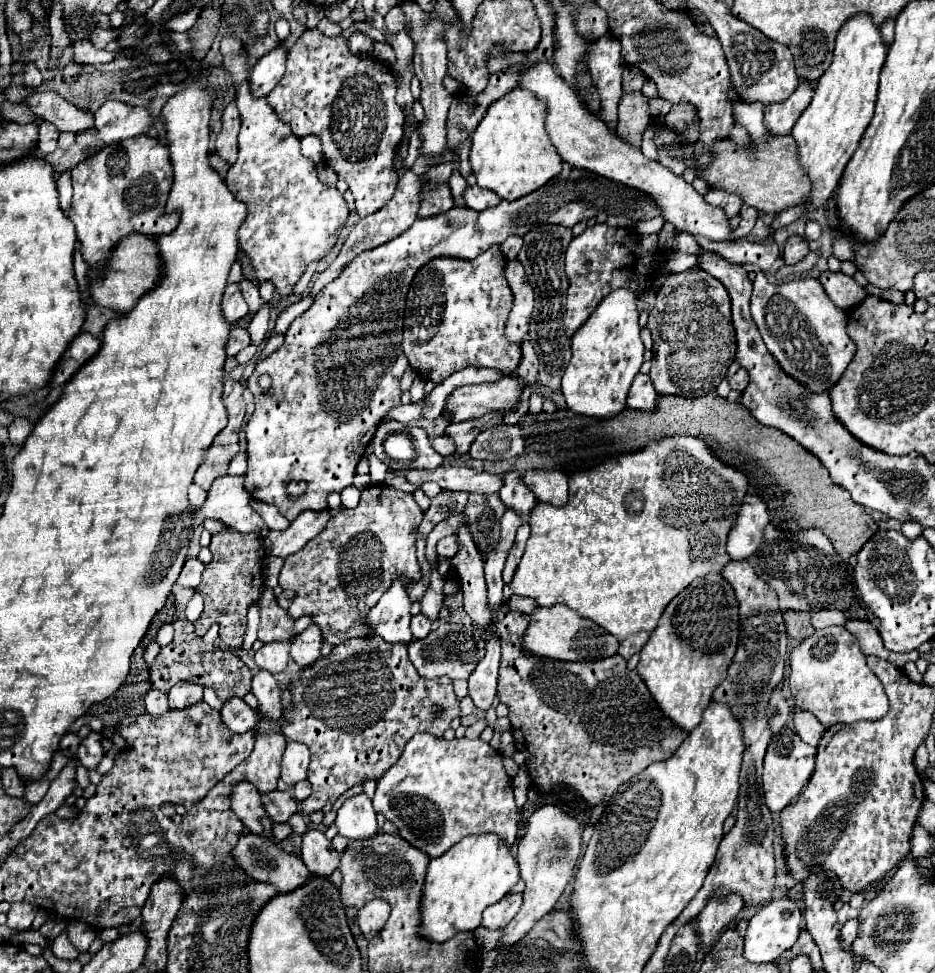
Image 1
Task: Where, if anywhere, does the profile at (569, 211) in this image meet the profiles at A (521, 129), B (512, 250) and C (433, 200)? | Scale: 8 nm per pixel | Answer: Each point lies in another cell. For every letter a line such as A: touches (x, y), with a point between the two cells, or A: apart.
A: touches (537, 188)
B: touches (511, 235)
C: touches (436, 215)

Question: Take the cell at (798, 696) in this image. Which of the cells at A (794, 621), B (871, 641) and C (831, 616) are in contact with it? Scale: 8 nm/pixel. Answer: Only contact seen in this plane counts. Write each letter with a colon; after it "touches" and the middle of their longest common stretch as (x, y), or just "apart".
A: touches (805, 638)
B: touches (856, 638)
C: touches (829, 626)

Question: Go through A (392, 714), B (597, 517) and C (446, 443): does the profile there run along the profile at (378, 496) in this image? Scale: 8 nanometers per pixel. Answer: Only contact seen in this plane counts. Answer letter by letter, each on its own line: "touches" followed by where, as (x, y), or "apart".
A: touches (350, 638)
B: apart
C: apart

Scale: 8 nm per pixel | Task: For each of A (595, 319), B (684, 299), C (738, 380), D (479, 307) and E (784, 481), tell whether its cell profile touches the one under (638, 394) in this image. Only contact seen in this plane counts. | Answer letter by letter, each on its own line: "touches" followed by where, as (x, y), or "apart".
A: touches (629, 388)
B: touches (653, 384)
C: apart
D: apart
E: touches (642, 409)

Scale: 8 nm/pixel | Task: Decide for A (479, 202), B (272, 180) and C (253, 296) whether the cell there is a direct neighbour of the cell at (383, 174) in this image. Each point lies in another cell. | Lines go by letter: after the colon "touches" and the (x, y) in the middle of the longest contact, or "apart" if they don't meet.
A: apart
B: touches (282, 119)
C: apart

